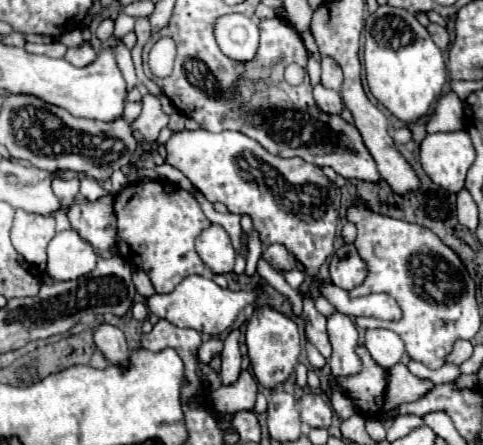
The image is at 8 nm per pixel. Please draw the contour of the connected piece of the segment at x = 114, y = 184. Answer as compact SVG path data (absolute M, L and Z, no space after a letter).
M115 170L113 174L111 174L111 178L109 178L109 182L111 182L111 194L113 196L117 196L129 182L127 182L127 178L125 178L125 174L121 172L121 170Z

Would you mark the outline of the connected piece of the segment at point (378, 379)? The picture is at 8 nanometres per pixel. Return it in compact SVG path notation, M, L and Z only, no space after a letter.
M357 346L355 352L361 360L361 370L351 376L339 376L337 382L363 418L381 420L387 394L387 370L375 364L365 346Z

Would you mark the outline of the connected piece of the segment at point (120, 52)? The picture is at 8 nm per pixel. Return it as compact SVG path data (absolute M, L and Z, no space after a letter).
M119 44L117 46L117 64L119 64L119 70L125 78L125 84L127 84L127 92L131 92L135 86L137 86L137 76L135 76L135 68L133 68L133 60L131 60L131 54L127 50L125 44Z

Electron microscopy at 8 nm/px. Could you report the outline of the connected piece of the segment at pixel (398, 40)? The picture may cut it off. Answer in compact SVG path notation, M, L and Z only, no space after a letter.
M379 6L377 12L367 18L363 58L371 94L405 124L413 124L427 116L447 82L443 52L435 46L425 26L421 26L413 14L401 8Z

